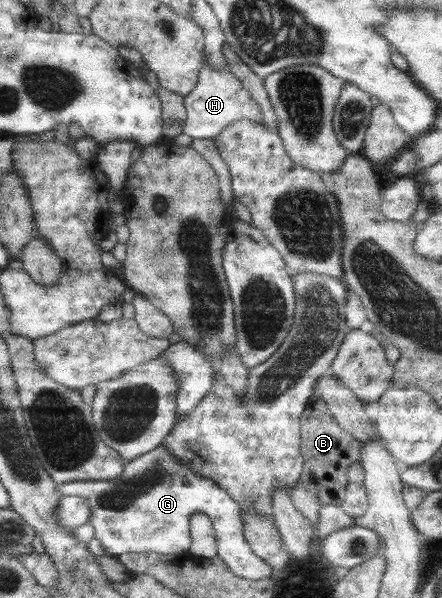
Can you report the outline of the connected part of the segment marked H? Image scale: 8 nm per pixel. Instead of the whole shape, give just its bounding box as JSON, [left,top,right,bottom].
[183,49,263,141]

